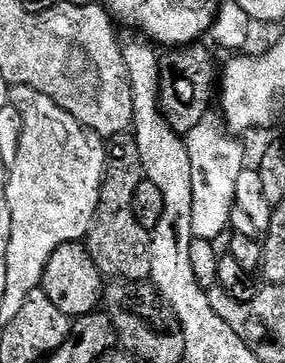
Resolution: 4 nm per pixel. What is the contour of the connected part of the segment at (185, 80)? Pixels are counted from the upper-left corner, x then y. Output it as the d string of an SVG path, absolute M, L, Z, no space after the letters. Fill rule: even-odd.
M205 43L173 47L161 57L161 114L174 132L182 135L195 131L204 117L210 116L219 89L219 61Z

